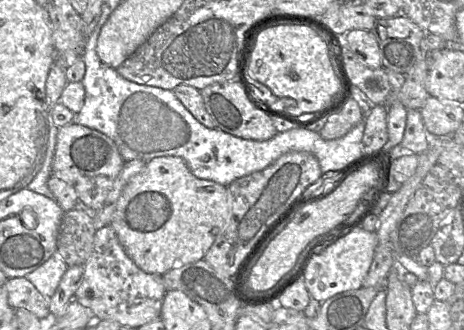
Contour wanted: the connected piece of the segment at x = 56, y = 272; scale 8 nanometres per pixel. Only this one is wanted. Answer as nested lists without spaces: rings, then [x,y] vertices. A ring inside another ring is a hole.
[[[56,251],[43,265],[29,273],[26,278],[42,295],[51,298],[67,269],[68,266],[60,253]]]

